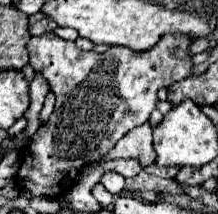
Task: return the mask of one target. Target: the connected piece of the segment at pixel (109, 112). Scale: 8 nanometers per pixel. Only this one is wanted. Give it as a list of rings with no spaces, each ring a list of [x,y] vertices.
[[[53,32],[31,38],[27,42],[27,50],[31,56],[29,64],[33,70],[37,70],[45,76],[51,92],[57,96],[57,102],[55,102],[55,110],[53,110],[51,118],[39,126],[39,130],[35,132],[31,142],[27,142],[21,150],[25,154],[23,154],[23,162],[21,162],[19,176],[17,176],[19,188],[31,192],[33,196],[47,196],[47,198],[61,196],[65,190],[69,190],[67,186],[75,182],[79,170],[87,162],[99,160],[131,128],[147,122],[149,114],[155,110],[155,106],[159,102],[159,98],[157,98],[159,88],[171,86],[173,82],[191,76],[191,72],[195,68],[193,56],[189,54],[193,40],[189,40],[187,36],[185,36],[185,40],[187,40],[185,44],[181,40],[183,40],[183,34],[177,34],[177,36],[165,34],[165,36],[161,36],[159,44],[153,46],[151,50],[135,52],[125,46],[111,46],[107,52],[99,54],[95,50],[83,52],[75,46],[75,42],[67,42],[59,36],[55,36]]]

